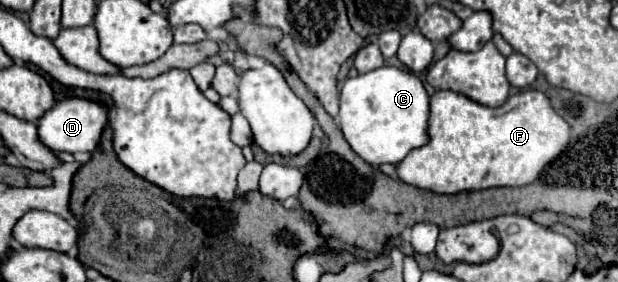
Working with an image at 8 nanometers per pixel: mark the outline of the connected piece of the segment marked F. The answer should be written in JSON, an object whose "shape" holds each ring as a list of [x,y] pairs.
{"shape":[[[436,91],[430,97],[428,139],[430,141],[426,145],[412,149],[404,161],[396,163],[398,179],[434,193],[460,193],[490,187],[522,187],[534,183],[542,169],[568,145],[570,127],[560,115],[554,113],[548,97],[540,91],[522,91],[509,96],[506,105],[498,109],[480,105],[456,91]]]}

